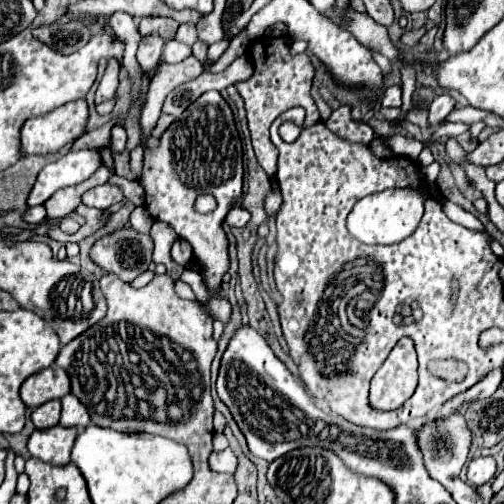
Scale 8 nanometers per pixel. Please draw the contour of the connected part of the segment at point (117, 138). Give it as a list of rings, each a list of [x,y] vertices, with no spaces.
[[[115,125],[115,127],[111,129],[111,137],[109,137],[109,145],[107,145],[107,149],[109,149],[111,157],[115,157],[115,155],[123,153],[126,143],[127,134],[124,127],[121,127],[121,125]]]

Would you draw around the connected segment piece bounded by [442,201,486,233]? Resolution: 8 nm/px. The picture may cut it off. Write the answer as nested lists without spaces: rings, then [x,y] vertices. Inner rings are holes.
[[[445,201],[442,203],[442,205],[446,215],[453,222],[463,225],[468,229],[483,231],[483,233],[485,233],[486,230],[483,226],[483,223],[481,223],[479,219],[470,212],[464,210],[463,208],[452,203],[451,201]]]

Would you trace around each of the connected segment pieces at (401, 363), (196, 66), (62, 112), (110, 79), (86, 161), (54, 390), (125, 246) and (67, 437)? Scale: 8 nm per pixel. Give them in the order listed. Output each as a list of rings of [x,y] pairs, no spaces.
[[[403,337],[387,361],[375,373],[371,381],[369,401],[375,409],[397,409],[401,407],[417,387],[417,355],[413,341]]]
[[[193,55],[183,59],[181,63],[163,63],[159,65],[157,73],[151,77],[147,87],[147,99],[141,111],[141,131],[143,131],[143,149],[147,149],[147,141],[151,137],[153,127],[159,121],[161,107],[165,97],[173,91],[173,87],[179,87],[181,83],[187,83],[201,75],[201,61]]]
[[[85,99],[71,101],[57,107],[51,115],[29,119],[21,131],[21,145],[25,155],[57,153],[67,143],[79,139],[87,129],[89,107]]]
[[[115,57],[109,59],[107,63],[107,69],[105,69],[105,75],[99,83],[99,89],[95,93],[95,103],[103,103],[107,99],[113,99],[115,93],[117,93],[117,87],[119,87],[119,63]]]
[[[99,149],[71,151],[55,163],[41,169],[33,191],[29,193],[29,205],[43,205],[57,189],[79,185],[89,179],[103,165],[103,153]]]
[[[49,367],[23,381],[21,401],[35,409],[51,399],[61,399],[69,393],[69,375],[59,367]]]
[[[125,227],[99,239],[91,249],[91,259],[107,273],[115,273],[121,281],[129,281],[149,267],[151,253],[151,237]]]
[[[55,425],[51,429],[35,429],[29,437],[27,449],[31,457],[37,457],[43,463],[59,467],[69,463],[69,451],[73,447],[75,437],[75,429],[67,429],[61,425]]]

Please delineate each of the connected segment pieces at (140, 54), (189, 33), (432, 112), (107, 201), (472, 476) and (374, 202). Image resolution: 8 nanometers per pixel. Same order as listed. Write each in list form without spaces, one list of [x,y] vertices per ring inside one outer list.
[[[149,35],[149,37],[141,39],[141,45],[137,49],[137,61],[145,75],[149,75],[157,67],[159,59],[161,59],[163,45],[165,45],[165,41],[159,35]]]
[[[191,23],[189,25],[179,25],[179,31],[177,31],[175,39],[189,45],[189,47],[193,47],[193,43],[197,41],[197,31],[195,31],[195,27]]]
[[[439,95],[433,99],[431,107],[429,107],[429,127],[435,127],[439,125],[453,109],[455,101],[449,97],[449,95]]]
[[[99,185],[91,191],[87,191],[83,195],[83,203],[89,205],[89,207],[97,207],[97,209],[107,209],[115,203],[119,203],[123,199],[123,193],[119,187],[113,187],[113,185]]]
[[[477,457],[467,467],[467,479],[473,485],[483,485],[495,477],[495,459],[493,457]]]
[[[429,183],[417,187],[397,187],[368,195],[359,200],[347,217],[349,233],[367,245],[393,245],[407,239],[419,225],[425,213],[425,201],[433,197],[433,187]]]

